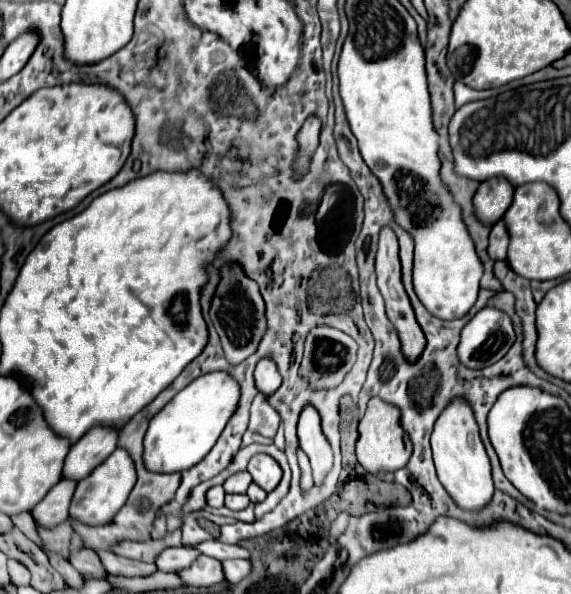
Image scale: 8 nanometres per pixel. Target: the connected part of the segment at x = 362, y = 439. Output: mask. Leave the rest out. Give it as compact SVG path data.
M379 397L369 399L365 417L359 421L359 441L357 441L359 463L373 475L377 471L391 471L393 473L393 471L405 467L409 457L411 457L411 441L399 423L397 407L385 403Z

